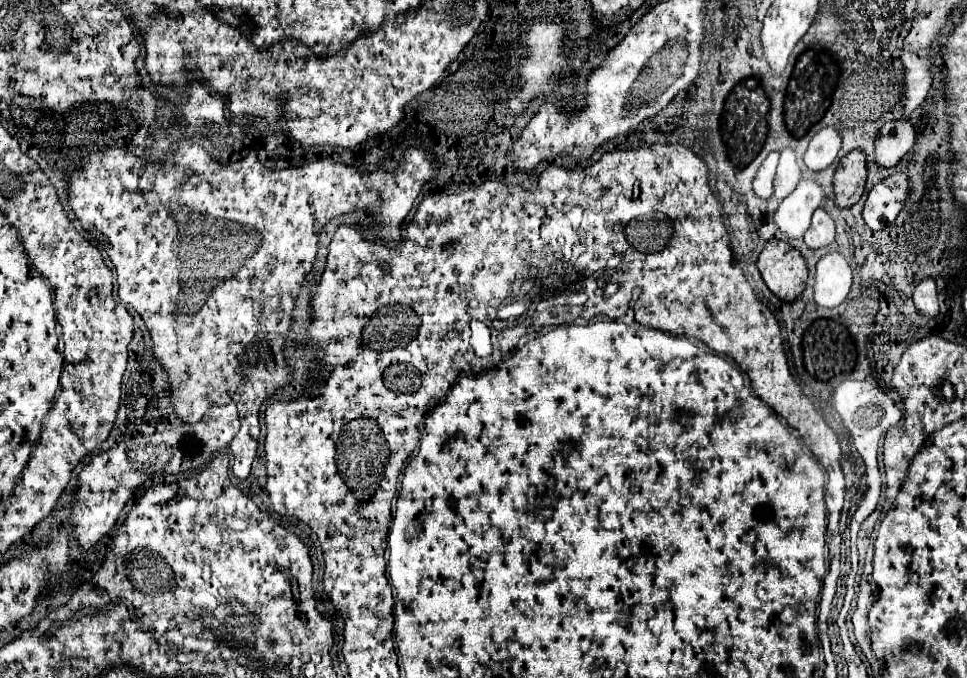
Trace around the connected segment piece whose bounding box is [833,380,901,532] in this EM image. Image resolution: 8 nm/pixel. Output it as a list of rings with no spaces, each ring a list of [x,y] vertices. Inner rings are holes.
[[[845,380],[845,382],[841,382],[833,392],[833,406],[839,412],[847,430],[851,432],[855,448],[859,450],[859,454],[867,466],[867,492],[865,492],[863,502],[859,504],[859,508],[853,514],[851,521],[851,532],[858,532],[859,526],[857,524],[861,524],[877,508],[879,494],[881,494],[881,474],[879,474],[879,466],[877,466],[879,440],[891,426],[895,426],[901,420],[901,410],[897,406],[897,402],[883,388],[879,388],[877,384],[873,384],[869,380]]]

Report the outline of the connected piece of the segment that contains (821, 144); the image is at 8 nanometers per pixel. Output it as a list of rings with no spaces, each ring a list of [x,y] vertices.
[[[825,126],[813,136],[803,160],[809,170],[819,172],[819,170],[825,170],[827,166],[833,164],[839,150],[841,150],[841,136],[839,136],[837,128]]]

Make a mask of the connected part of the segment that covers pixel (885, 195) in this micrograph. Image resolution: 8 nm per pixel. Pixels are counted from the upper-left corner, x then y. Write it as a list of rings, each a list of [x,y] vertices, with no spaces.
[[[897,172],[881,180],[875,188],[871,188],[865,208],[863,208],[863,220],[873,230],[883,230],[895,222],[899,212],[905,206],[905,200],[909,198],[911,180],[907,172]]]

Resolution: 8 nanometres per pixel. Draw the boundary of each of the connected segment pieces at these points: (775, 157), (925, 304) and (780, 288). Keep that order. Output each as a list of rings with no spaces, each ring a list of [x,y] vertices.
[[[771,152],[765,162],[761,164],[755,182],[753,182],[753,190],[759,198],[769,198],[773,196],[773,180],[775,180],[775,168],[779,164],[779,152]]]
[[[923,278],[913,292],[913,302],[917,310],[925,316],[937,316],[939,304],[937,304],[937,288],[933,278]]]
[[[769,240],[763,248],[763,252],[759,254],[759,272],[765,280],[765,284],[769,286],[769,290],[779,296],[781,300],[785,302],[793,302],[801,296],[801,292],[805,290],[805,284],[807,284],[807,278],[809,278],[809,270],[807,270],[807,262],[805,258],[801,256],[799,248],[793,248],[789,242],[785,240]]]

